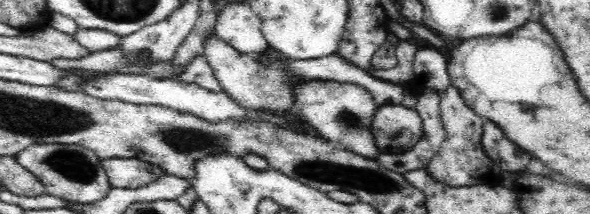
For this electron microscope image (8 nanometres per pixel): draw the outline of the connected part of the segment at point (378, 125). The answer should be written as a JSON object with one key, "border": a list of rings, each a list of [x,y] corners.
{"border":[[[401,104],[378,107],[371,120],[371,135],[381,153],[403,154],[423,136],[419,113]]]}

